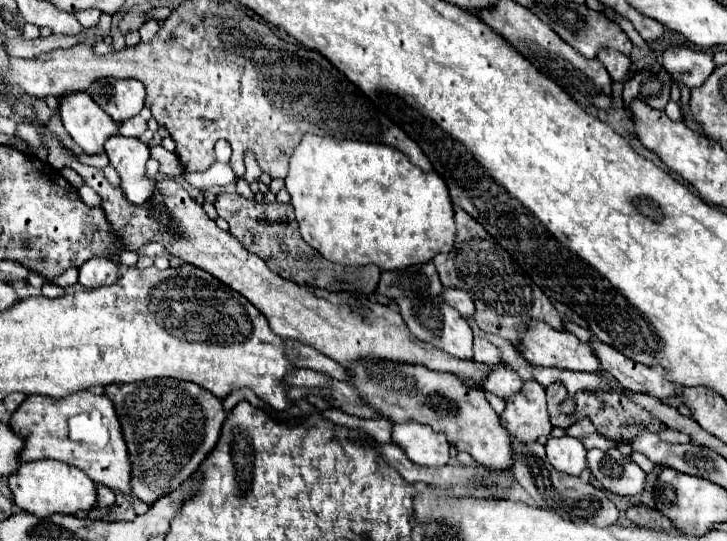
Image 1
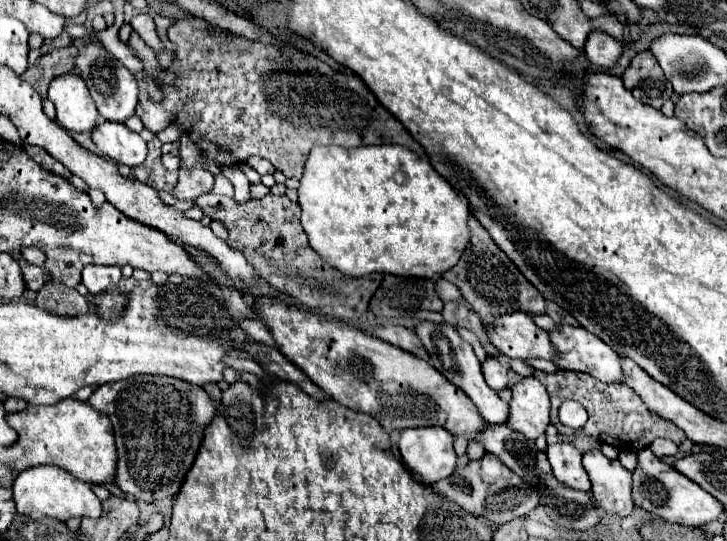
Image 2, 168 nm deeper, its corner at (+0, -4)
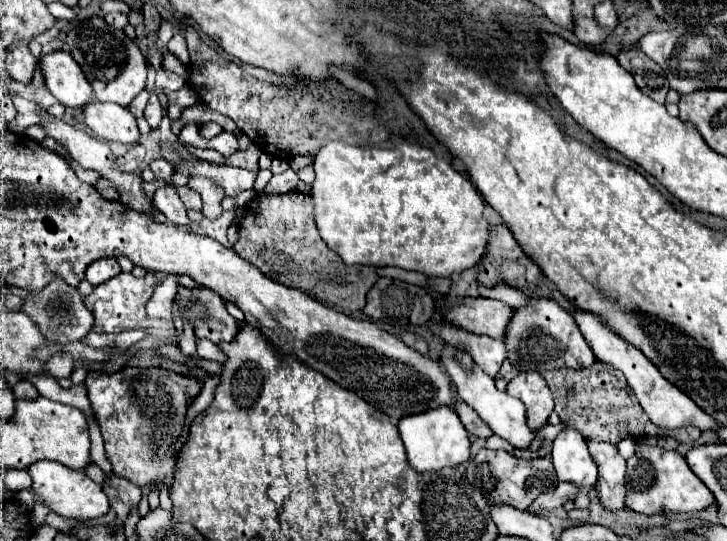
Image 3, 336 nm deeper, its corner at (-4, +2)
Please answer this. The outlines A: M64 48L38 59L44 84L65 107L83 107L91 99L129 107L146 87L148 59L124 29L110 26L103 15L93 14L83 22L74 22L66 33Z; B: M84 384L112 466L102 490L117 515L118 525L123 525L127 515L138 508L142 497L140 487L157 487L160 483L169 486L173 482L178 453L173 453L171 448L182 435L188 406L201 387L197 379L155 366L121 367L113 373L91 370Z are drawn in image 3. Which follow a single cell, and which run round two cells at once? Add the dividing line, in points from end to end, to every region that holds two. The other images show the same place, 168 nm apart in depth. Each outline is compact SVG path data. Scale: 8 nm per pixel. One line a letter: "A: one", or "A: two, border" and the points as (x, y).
A: two, border (63, 48), (70, 53), (84, 74), (94, 98)
B: two, border (112, 473), (117, 473), (129, 479), (139, 487)

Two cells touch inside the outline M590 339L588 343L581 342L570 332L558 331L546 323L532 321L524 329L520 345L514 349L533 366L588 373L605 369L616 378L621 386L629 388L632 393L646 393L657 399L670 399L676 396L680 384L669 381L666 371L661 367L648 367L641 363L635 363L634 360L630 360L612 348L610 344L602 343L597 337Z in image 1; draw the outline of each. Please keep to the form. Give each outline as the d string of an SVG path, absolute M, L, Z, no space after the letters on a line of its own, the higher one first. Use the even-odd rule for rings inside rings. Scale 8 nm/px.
M540 321L528 323L521 335L520 345L514 349L533 366L588 373L601 370L600 360L593 352L592 345L581 342L570 332L555 330L555 328Z
M597 337L590 339L588 343L592 345L593 352L600 360L601 369L611 373L621 386L629 388L632 393L646 393L657 399L670 399L676 396L680 384L669 381L666 371L661 367L635 363L610 344L602 343Z

